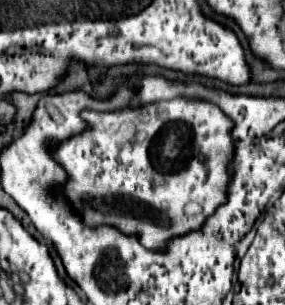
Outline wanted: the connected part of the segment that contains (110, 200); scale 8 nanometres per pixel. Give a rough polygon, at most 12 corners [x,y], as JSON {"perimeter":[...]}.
{"perimeter":[[200,98],[82,110],[52,148],[90,228],[152,252],[228,200],[234,122]]}

